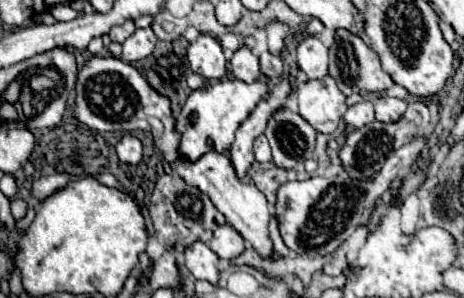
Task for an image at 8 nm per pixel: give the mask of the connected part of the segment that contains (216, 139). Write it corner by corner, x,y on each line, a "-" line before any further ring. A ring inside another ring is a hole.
259,78
253,84
245,84
241,80
221,80
211,86
193,90
181,108
179,118
175,120
175,130
181,136
179,154
195,162
207,152
227,152
233,144
235,130
241,122
251,114
255,104
267,94
267,78

